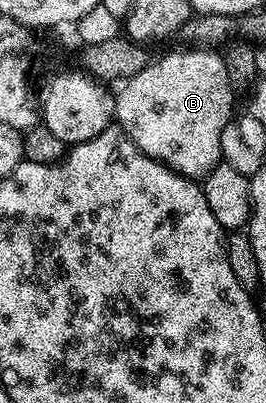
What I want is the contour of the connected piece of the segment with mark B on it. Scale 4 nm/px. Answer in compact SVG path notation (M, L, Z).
M209 48L184 49L185 50L177 51L175 54L163 55L158 62L150 61L136 76L134 76L134 78L128 79L128 81L122 85L125 87L123 87L121 91L119 89L116 91L117 112L115 115L115 122L116 125L120 126L121 129L125 131L127 137L129 137L144 154L151 156L155 161L161 162L167 169L173 170L176 174L181 174L184 178L201 180L208 176L208 174L210 174L222 161L220 137L223 133L224 126L234 117L235 110L233 110L233 99L235 99L235 93L231 88L231 84L228 83L227 68L225 67L223 57L220 53L214 52Z

